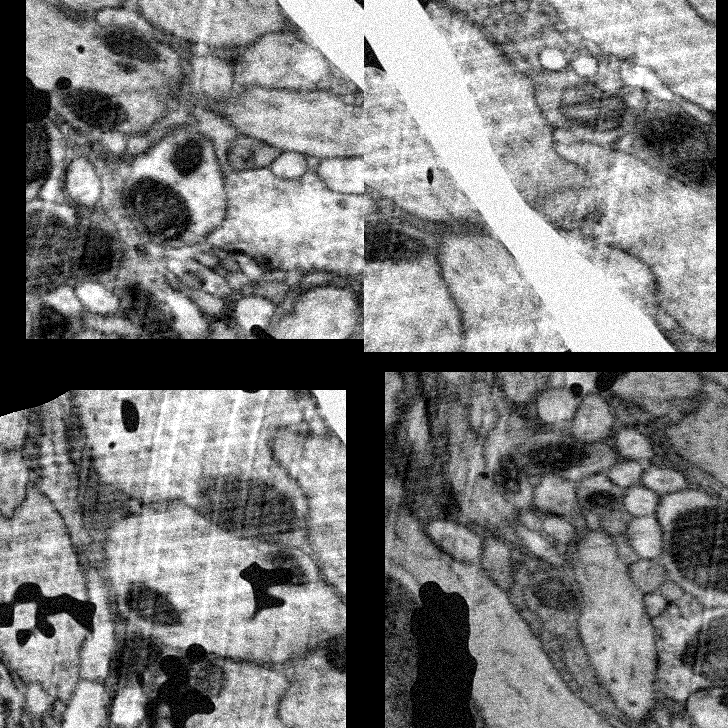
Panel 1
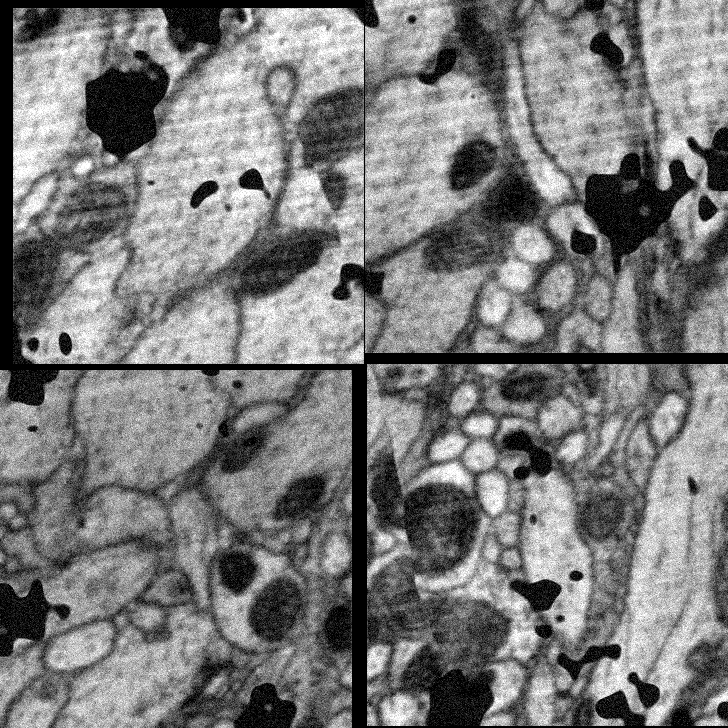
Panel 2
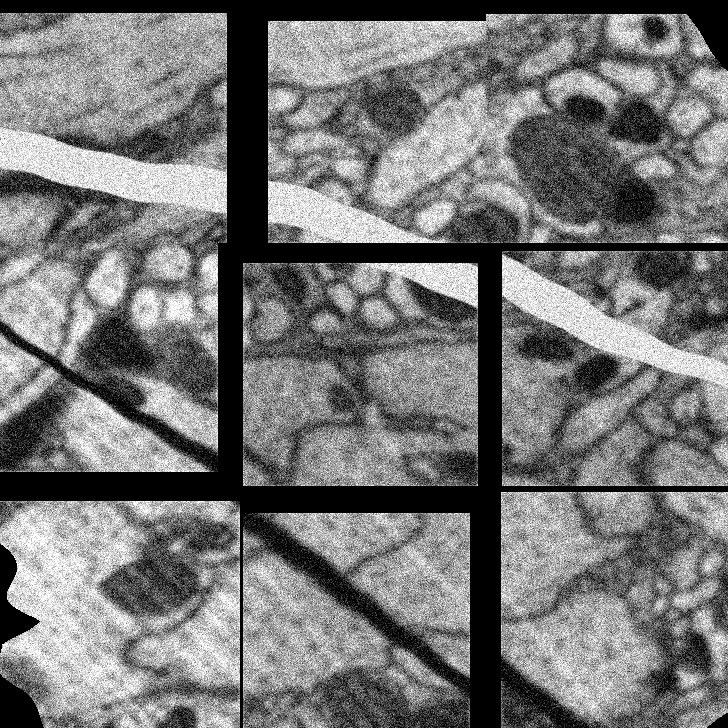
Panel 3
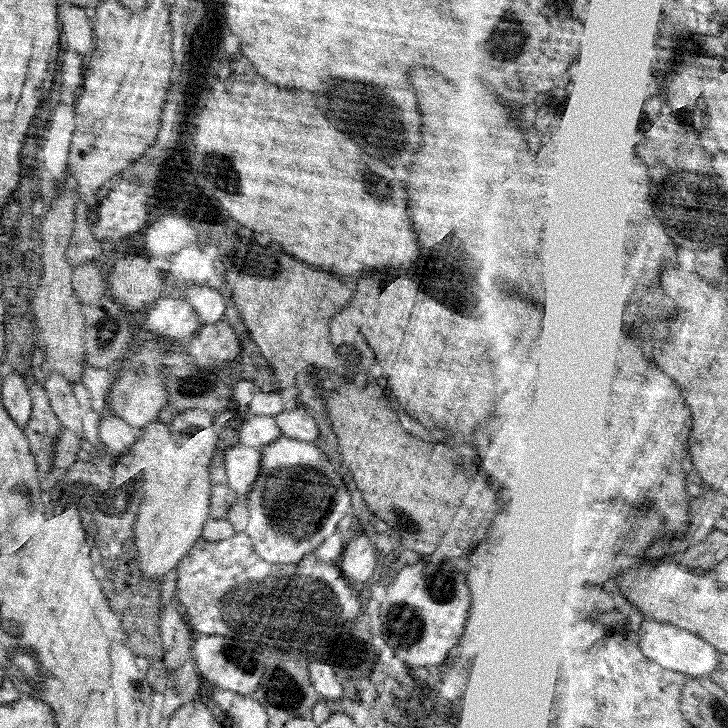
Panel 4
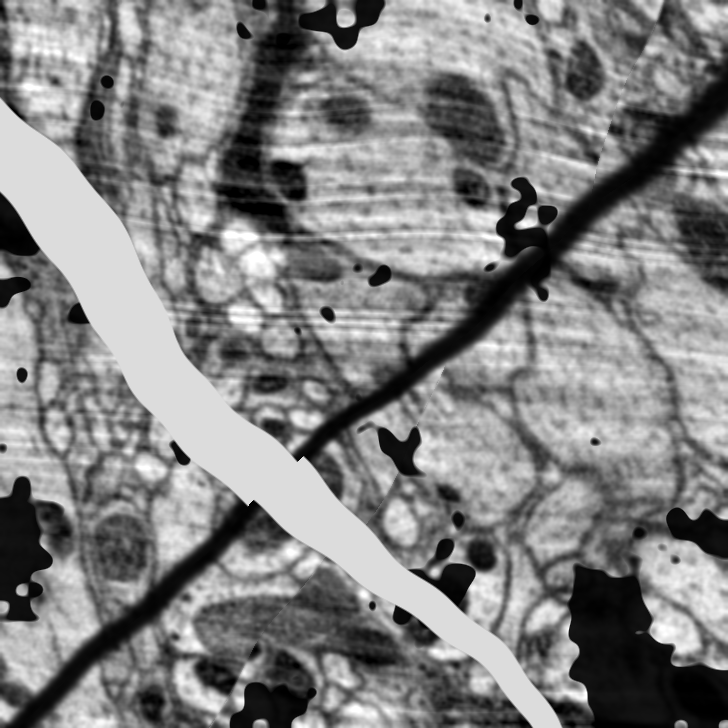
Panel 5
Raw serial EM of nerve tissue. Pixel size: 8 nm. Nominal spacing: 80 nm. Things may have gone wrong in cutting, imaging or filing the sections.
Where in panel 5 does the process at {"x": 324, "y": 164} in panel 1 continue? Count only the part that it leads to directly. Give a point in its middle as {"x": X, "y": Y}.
{"x": 661, "y": 625}

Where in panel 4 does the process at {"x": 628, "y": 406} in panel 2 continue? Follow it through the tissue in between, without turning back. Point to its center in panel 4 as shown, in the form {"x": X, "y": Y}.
{"x": 61, "y": 317}

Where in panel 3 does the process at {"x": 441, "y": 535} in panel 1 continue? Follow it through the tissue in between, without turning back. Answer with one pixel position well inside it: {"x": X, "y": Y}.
{"x": 273, "y": 104}

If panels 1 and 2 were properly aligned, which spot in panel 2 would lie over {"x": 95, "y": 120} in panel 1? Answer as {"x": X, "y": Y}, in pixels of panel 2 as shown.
{"x": 310, "y": 502}

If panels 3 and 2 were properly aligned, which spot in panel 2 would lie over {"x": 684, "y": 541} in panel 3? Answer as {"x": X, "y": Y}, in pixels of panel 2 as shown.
{"x": 45, "y": 558}

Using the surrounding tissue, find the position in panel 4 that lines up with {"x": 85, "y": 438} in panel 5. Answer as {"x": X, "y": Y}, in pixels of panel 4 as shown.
{"x": 47, "y": 402}

